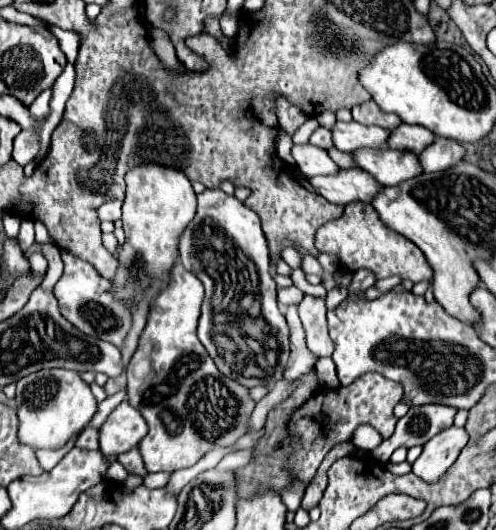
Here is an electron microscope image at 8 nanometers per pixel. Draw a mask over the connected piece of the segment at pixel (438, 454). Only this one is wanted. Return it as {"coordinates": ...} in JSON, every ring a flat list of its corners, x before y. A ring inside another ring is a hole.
{"coordinates":[[451,426,439,432,423,446,421,456,413,462,413,474,423,478,425,482,437,482,457,460,459,450,463,450,465,444,467,444,465,428]]}

